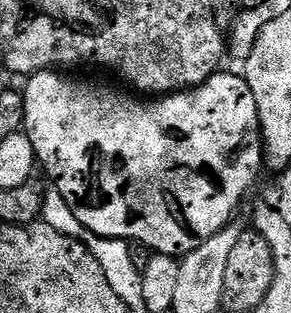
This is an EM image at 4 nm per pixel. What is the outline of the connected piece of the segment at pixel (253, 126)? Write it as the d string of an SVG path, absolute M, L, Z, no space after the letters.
M53 69L50 71L40 71L37 75L31 76L27 80L28 83L22 87L22 94L24 97L24 131L30 137L30 145L34 145L34 153L36 154L37 164L53 179L54 190L62 193L62 197L66 197L66 205L70 205L70 209L74 213L74 217L78 217L78 221L82 221L82 225L86 225L86 229L90 229L96 235L100 235L103 239L123 239L127 242L141 242L142 245L148 246L149 249L158 255L174 255L183 257L189 255L194 249L198 249L198 245L202 245L210 237L214 237L218 232L224 230L233 222L232 211L236 211L240 207L240 202L244 199L244 194L252 187L252 182L260 175L260 170L265 170L266 160L264 157L264 141L260 137L260 118L258 117L258 101L254 101L254 93L250 93L250 85L246 85L243 74L236 73L236 75L224 75L225 73L217 73L211 75L204 83L199 83L196 87L169 93L163 97L152 97L147 101L148 103L139 103L136 99L131 99L128 95L123 95L120 91L111 91L108 87L99 87L96 83L83 83L80 79L71 79L71 74L61 73L59 70Z

